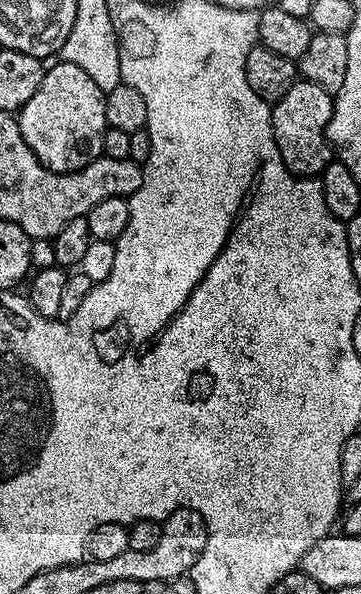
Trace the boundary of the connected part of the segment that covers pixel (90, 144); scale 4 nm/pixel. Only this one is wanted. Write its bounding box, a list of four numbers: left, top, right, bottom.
[17,62,108,172]

